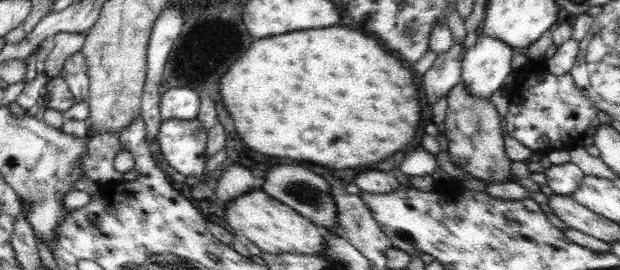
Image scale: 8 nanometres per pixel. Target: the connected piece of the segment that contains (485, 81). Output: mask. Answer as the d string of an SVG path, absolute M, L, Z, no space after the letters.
M478 34L476 44L466 50L461 64L461 83L467 93L489 99L511 71L513 49L495 37Z

